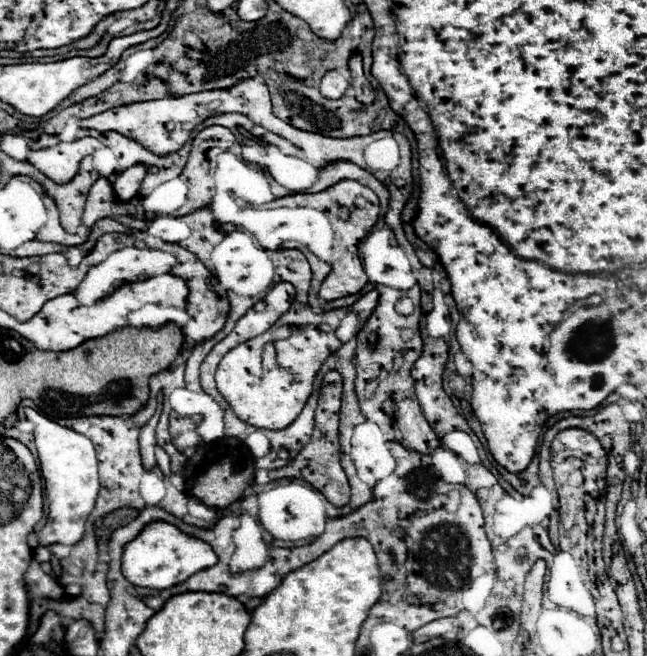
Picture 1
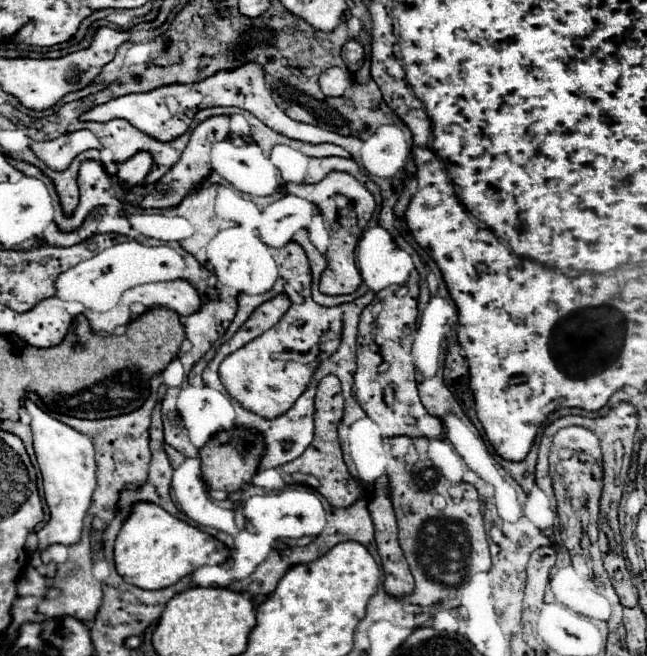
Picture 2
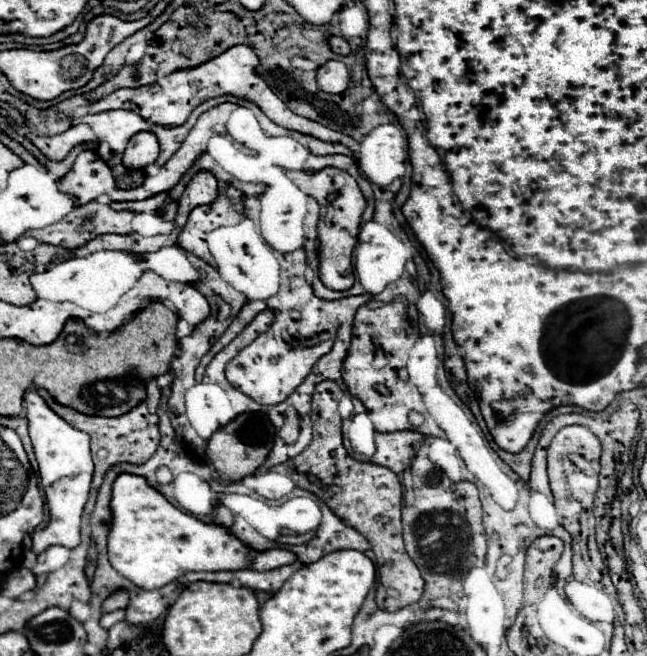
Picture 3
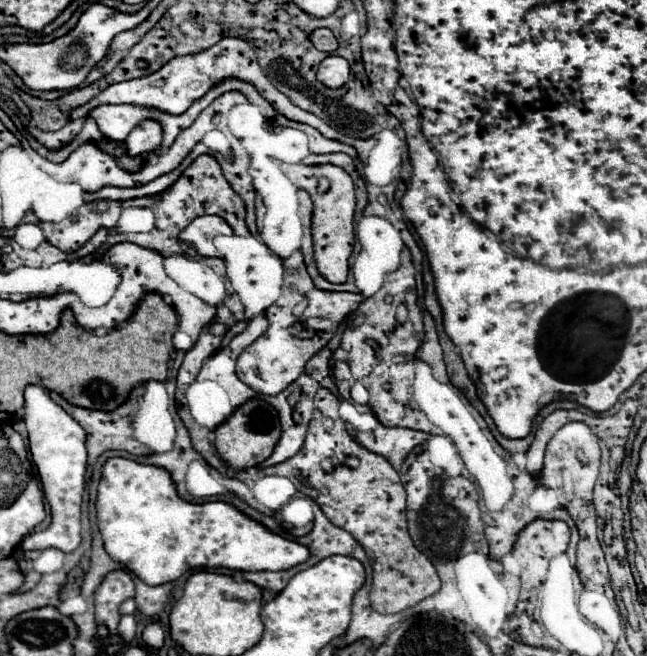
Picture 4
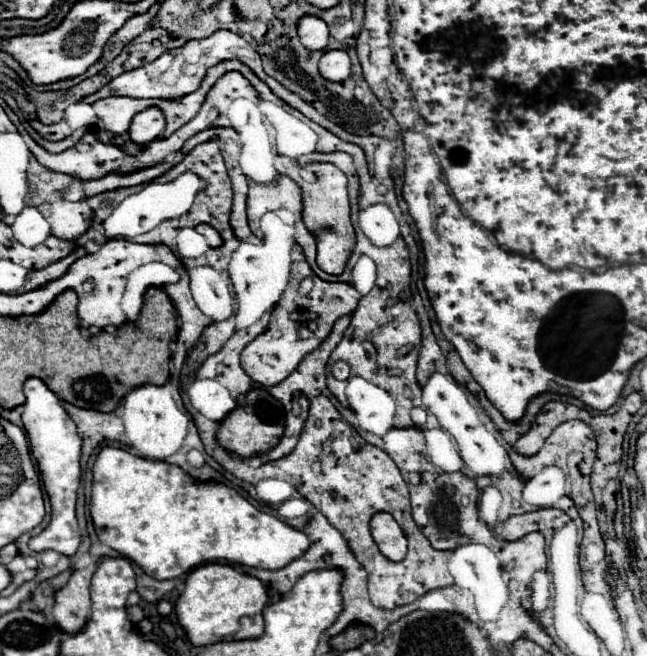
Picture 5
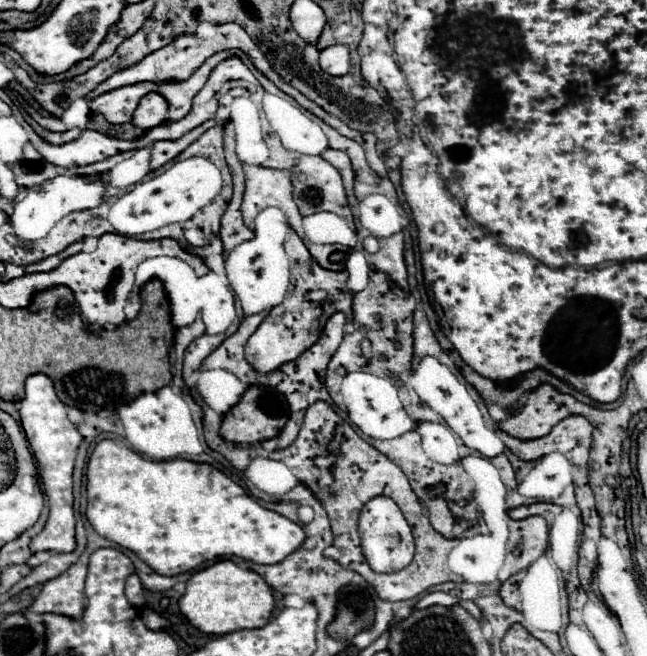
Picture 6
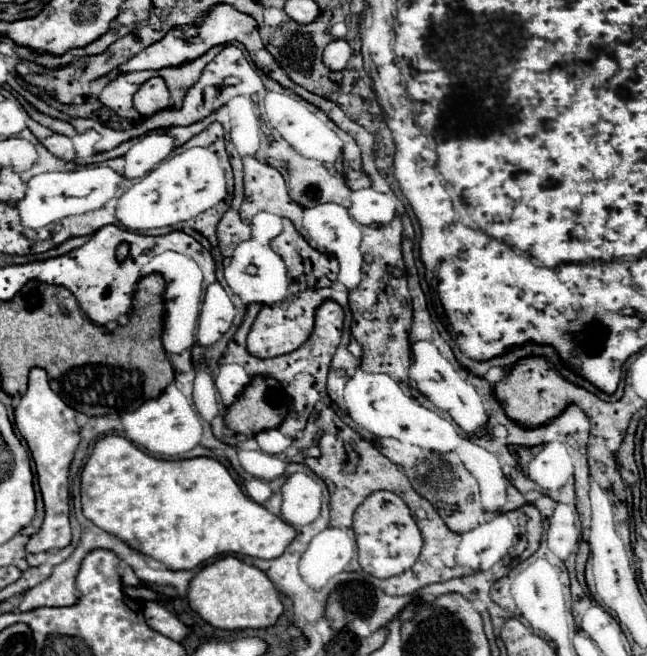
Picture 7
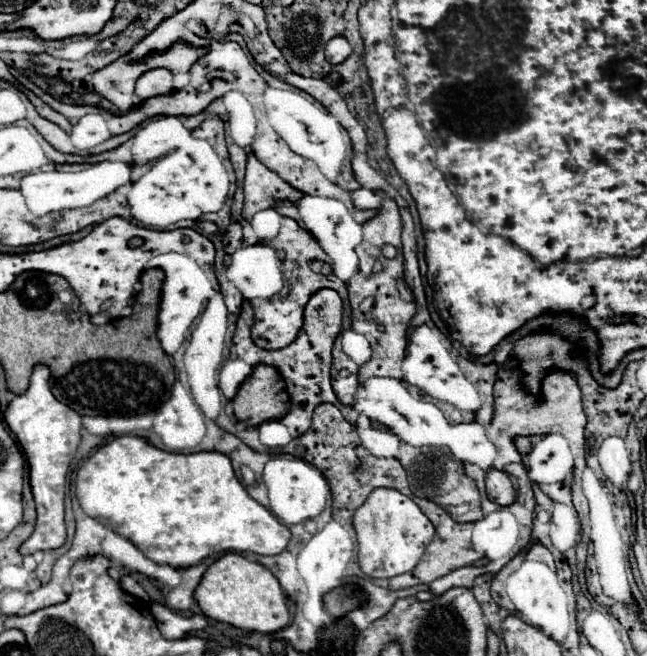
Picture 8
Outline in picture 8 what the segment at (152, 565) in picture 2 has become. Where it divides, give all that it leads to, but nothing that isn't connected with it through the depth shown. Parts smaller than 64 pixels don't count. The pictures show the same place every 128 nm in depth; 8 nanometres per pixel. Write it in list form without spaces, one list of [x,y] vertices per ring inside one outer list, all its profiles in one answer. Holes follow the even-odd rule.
[[[118,436],[98,448],[76,474],[76,496],[82,510],[100,524],[136,544],[152,562],[174,568],[196,566],[220,552],[278,554],[290,542],[290,530],[260,502],[256,502],[236,478],[232,462],[222,452],[180,454],[152,446],[140,436]]]

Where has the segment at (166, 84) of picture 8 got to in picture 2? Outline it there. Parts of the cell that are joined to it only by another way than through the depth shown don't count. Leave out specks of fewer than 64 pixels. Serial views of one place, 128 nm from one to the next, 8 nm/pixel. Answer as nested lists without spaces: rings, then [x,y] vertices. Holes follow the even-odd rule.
[[[136,152],[134,156],[130,156],[130,160],[118,164],[118,178],[122,182],[122,186],[130,188],[136,184],[142,184],[144,178],[148,176],[150,168],[152,168],[152,156],[150,152]]]

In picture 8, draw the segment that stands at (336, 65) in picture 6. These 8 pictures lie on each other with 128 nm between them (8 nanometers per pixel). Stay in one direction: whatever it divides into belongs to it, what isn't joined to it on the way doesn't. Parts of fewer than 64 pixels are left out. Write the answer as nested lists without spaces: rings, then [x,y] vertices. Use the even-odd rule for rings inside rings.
[[[336,36],[334,40],[330,40],[326,44],[326,60],[330,64],[344,62],[350,56],[350,52],[352,52],[352,48],[350,48],[350,44],[348,44],[348,40],[344,36]]]

